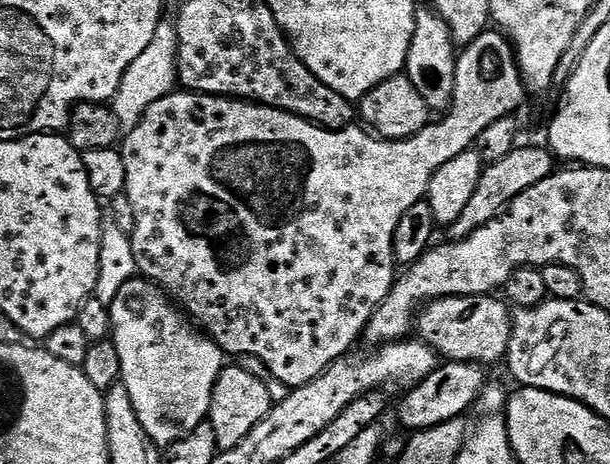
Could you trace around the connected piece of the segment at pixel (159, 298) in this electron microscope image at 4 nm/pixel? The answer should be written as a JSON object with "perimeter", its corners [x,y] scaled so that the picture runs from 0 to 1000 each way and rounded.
{"perimeter":[[[234,595],[220,597],[203,612],[200,616],[200,629],[193,629],[193,638],[184,651],[180,666],[184,670],[185,709],[180,733],[193,750],[193,769],[200,776],[200,828],[213,845],[213,862],[220,862],[220,888],[226,888],[226,905],[233,905],[233,922],[239,922],[239,931],[249,953],[264,966],[282,961],[292,948],[305,942],[311,931],[318,931],[318,922],[325,922],[338,907],[341,881],[348,869],[348,847],[354,834],[354,821],[357,819],[362,797],[366,797],[370,787],[370,765],[357,739],[348,735],[346,726],[336,724],[333,718],[328,718],[330,722],[321,720],[323,705],[290,666],[284,644],[277,642],[256,610],[244,608],[243,601]]]}

